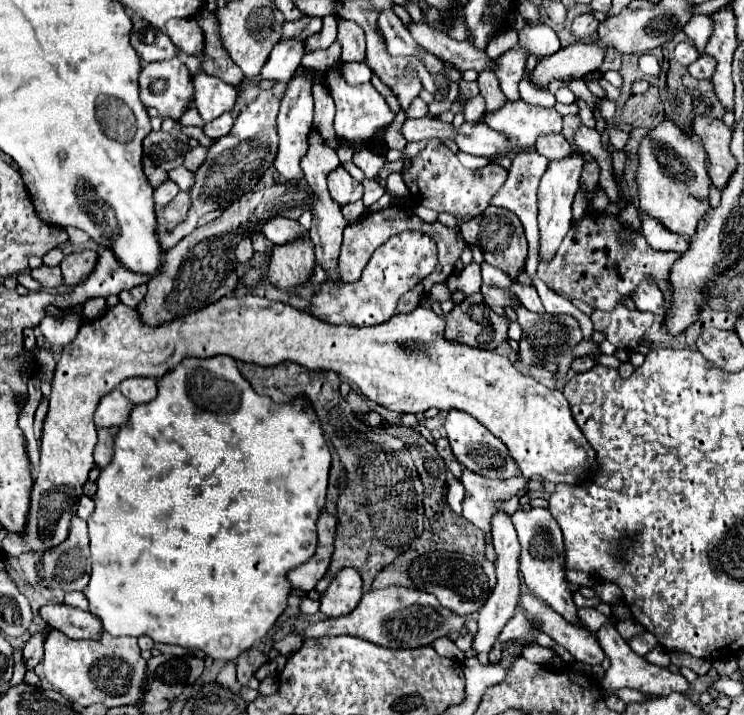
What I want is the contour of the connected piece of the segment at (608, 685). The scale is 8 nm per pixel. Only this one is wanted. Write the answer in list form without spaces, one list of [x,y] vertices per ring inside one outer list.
[[[603,624],[599,630],[597,630],[597,640],[599,640],[599,646],[603,648],[603,652],[607,654],[607,658],[611,660],[611,668],[607,670],[601,686],[607,690],[607,692],[615,692],[617,688],[635,688],[643,694],[651,694],[651,696],[665,696],[665,694],[671,694],[671,692],[681,692],[685,694],[687,688],[689,688],[689,682],[681,676],[681,674],[673,674],[669,672],[667,668],[661,668],[661,666],[655,666],[655,664],[649,664],[643,656],[637,656],[629,644],[621,638],[621,634],[617,632],[617,628],[613,624]]]

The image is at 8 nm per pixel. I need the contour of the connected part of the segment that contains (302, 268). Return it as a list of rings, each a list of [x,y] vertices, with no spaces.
[[[309,238],[289,242],[285,246],[275,246],[269,268],[267,282],[279,290],[289,292],[293,286],[307,284],[315,268],[313,242]]]

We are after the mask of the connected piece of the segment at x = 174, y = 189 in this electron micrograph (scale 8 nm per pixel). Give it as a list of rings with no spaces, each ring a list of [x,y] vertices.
[[[167,180],[165,184],[161,184],[157,190],[155,190],[155,202],[157,202],[157,208],[165,208],[179,192],[179,186],[171,180]]]

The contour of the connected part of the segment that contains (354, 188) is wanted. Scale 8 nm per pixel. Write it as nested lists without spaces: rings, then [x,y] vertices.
[[[343,166],[335,168],[329,176],[327,176],[327,184],[329,184],[329,192],[331,198],[339,204],[345,206],[349,202],[357,202],[363,196],[363,186],[361,182],[357,182]]]

